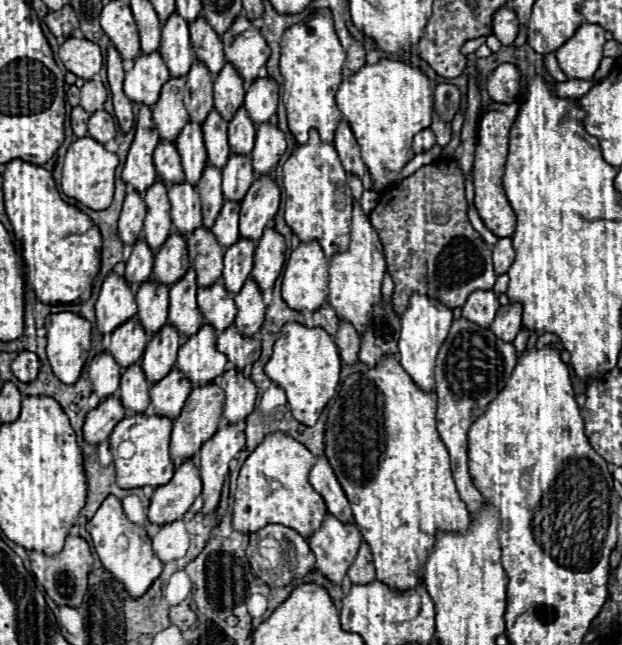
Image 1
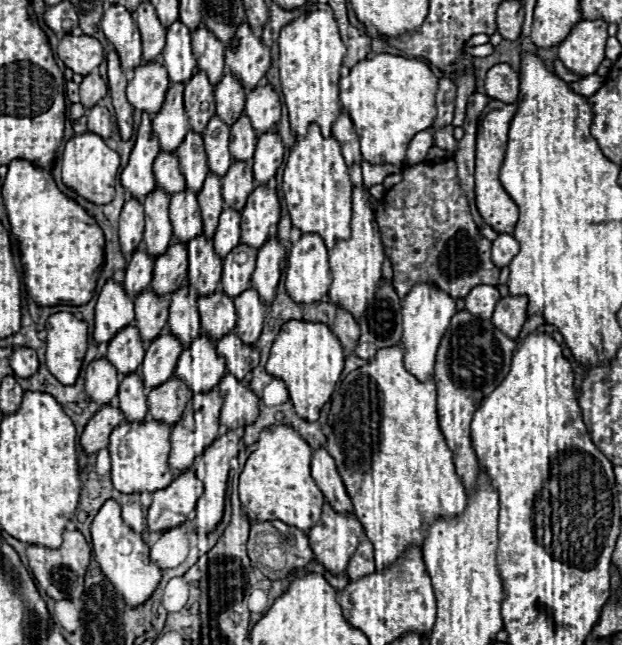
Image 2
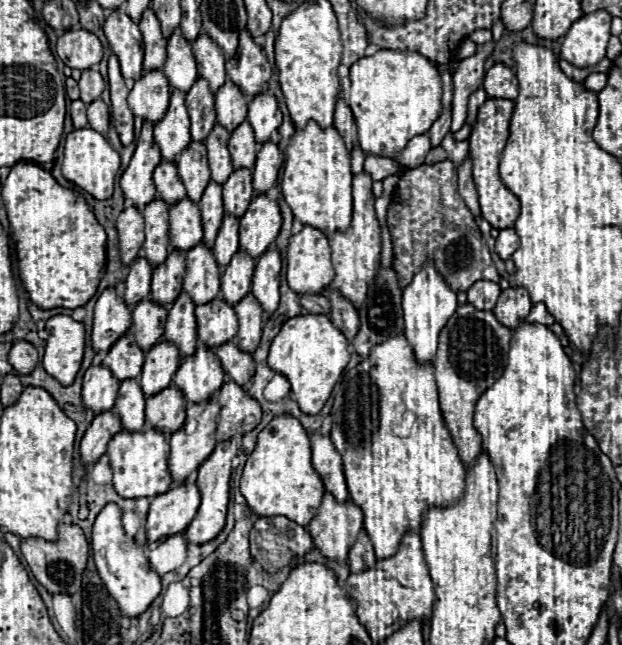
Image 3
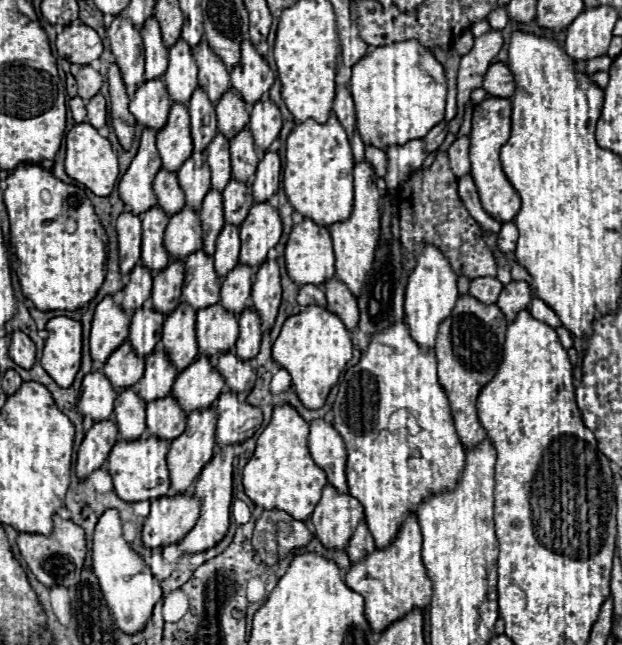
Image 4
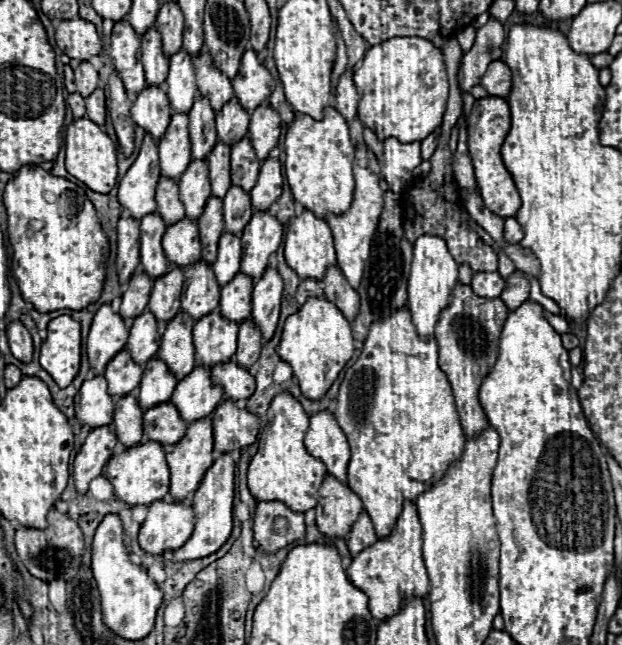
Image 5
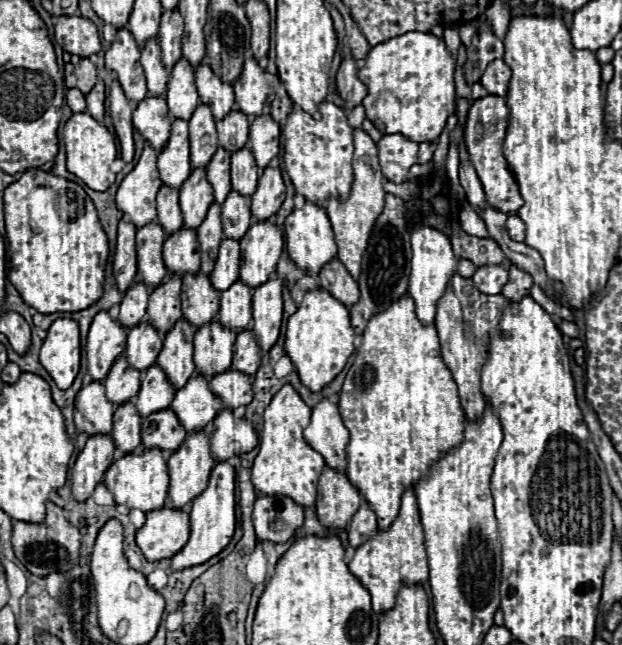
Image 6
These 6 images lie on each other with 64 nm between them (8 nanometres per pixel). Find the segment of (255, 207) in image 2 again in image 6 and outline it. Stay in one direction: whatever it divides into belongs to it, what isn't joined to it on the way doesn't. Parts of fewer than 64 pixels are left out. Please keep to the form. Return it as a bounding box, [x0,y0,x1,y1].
[240,222,284,288]

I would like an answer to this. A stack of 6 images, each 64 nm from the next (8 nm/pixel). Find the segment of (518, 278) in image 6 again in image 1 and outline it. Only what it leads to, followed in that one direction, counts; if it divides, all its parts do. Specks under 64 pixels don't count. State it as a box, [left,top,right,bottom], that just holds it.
[490,302,522,342]

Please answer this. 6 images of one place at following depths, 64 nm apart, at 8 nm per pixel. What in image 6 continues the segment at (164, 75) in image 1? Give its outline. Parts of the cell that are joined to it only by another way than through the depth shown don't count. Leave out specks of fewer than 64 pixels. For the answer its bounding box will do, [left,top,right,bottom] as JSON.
[132,96,172,152]

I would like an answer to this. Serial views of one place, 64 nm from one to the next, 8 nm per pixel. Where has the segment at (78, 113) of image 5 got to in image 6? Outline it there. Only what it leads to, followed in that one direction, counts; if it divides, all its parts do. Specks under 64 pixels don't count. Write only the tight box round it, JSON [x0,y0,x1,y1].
[66,88,86,112]

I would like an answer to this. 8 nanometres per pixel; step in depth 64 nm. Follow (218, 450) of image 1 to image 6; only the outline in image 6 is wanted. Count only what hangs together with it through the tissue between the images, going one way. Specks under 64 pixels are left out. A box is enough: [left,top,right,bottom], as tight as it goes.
[172,462,236,570]

